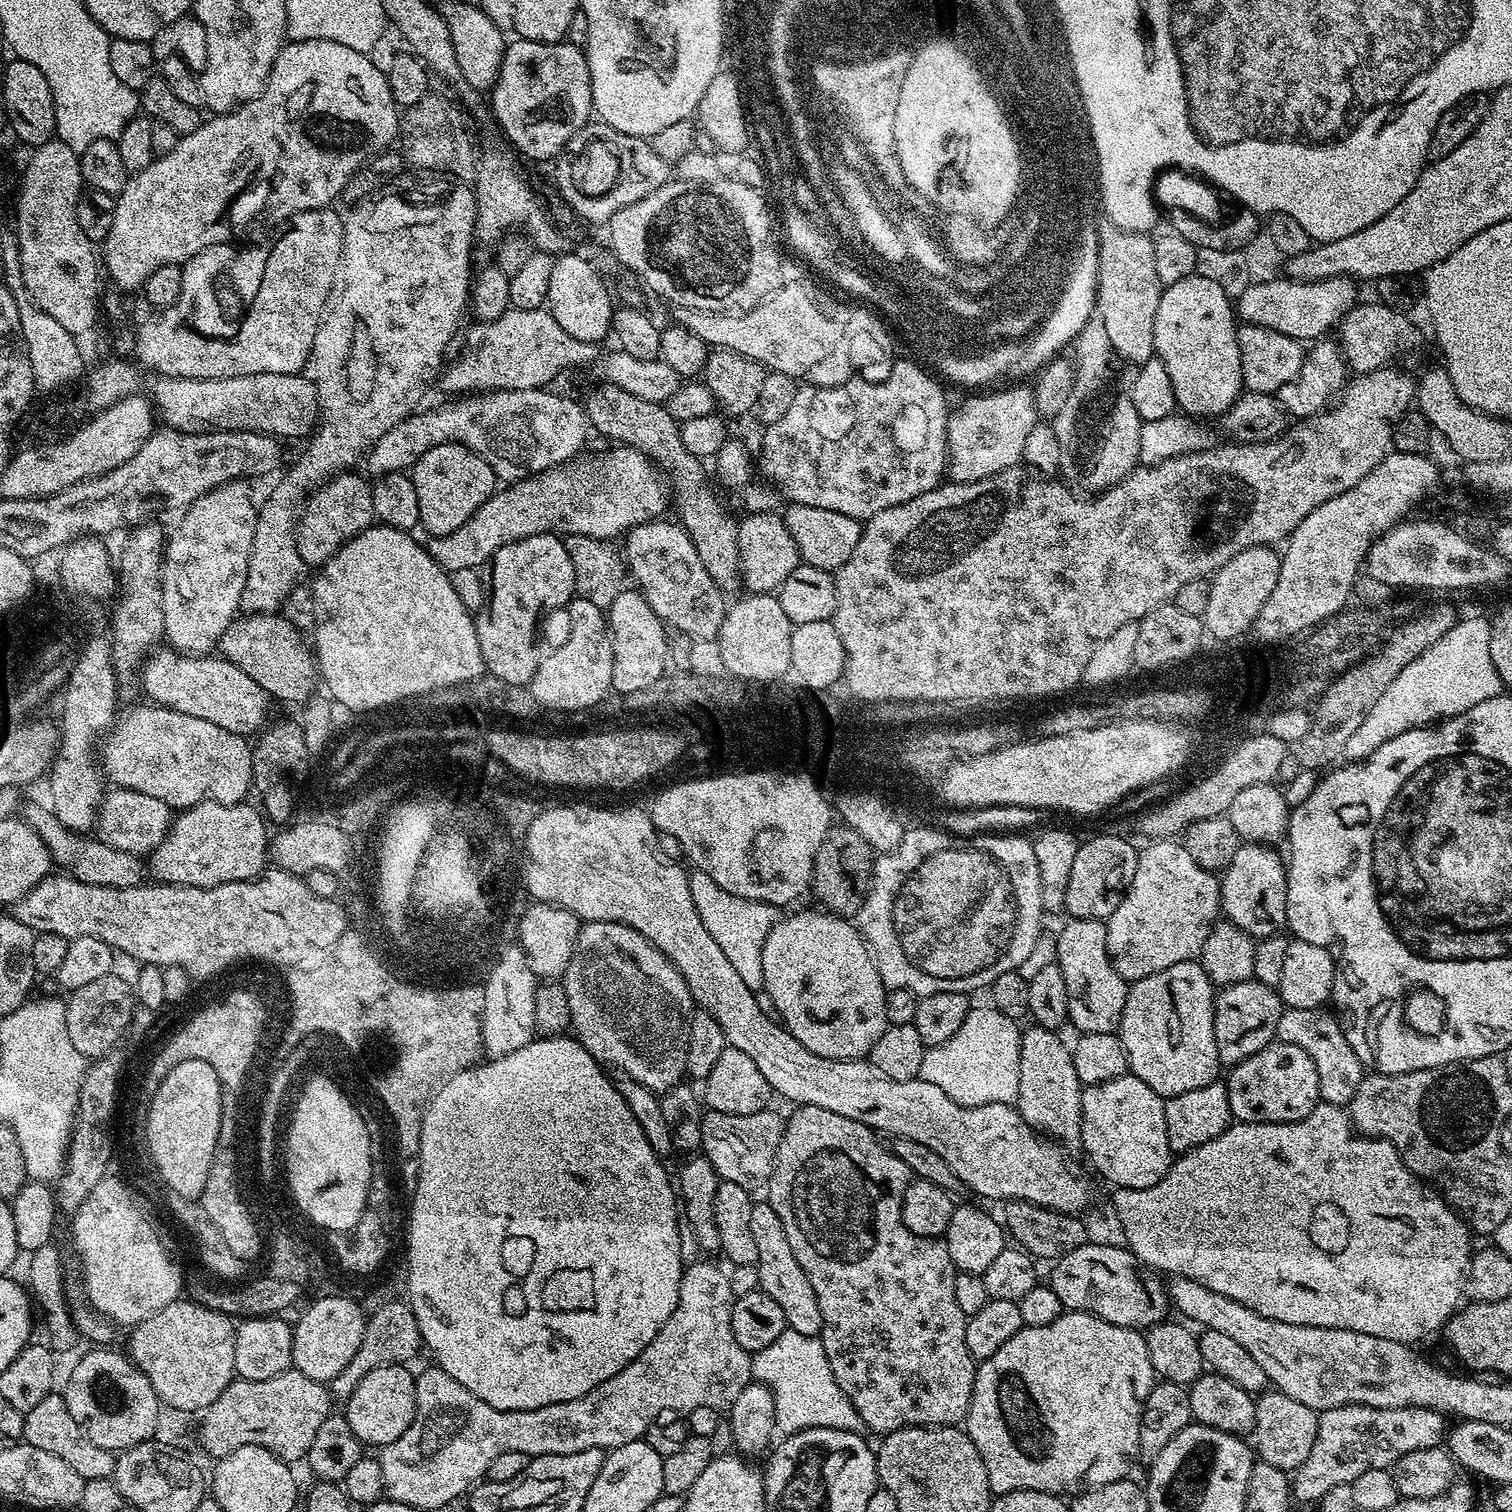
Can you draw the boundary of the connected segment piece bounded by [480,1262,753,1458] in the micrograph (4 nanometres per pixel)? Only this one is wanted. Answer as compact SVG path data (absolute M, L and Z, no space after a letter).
M701 1262L689 1263L687 1267L681 1271L677 1302L668 1321L661 1326L652 1341L650 1341L614 1378L602 1382L597 1388L590 1390L582 1398L574 1398L570 1402L558 1402L550 1406L538 1406L534 1410L514 1410L513 1412L500 1412L498 1409L492 1408L489 1405L486 1408L480 1408L480 1412L484 1412L484 1416L492 1416L492 1428L496 1428L496 1448L492 1448L492 1452L500 1454L500 1448L509 1448L511 1452L526 1454L531 1458L533 1456L549 1456L550 1454L574 1454L575 1452L594 1450L595 1448L611 1450L623 1444L628 1444L632 1440L641 1439L645 1430L650 1426L650 1422L654 1422L654 1418L658 1418L658 1414L662 1414L662 1410L674 1410L675 1412L684 1414L687 1413L689 1408L697 1408L698 1406L710 1406L717 1410L724 1410L732 1405L738 1398L738 1394L741 1390L753 1379L752 1356L742 1346L738 1346L738 1342L730 1330L730 1314L732 1313L734 1297L728 1285L727 1275L725 1275L723 1271L721 1273L716 1272L716 1268L712 1264L700 1263Z

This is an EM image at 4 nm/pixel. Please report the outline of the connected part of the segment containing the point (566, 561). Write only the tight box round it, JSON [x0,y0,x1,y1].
[475,533,575,686]

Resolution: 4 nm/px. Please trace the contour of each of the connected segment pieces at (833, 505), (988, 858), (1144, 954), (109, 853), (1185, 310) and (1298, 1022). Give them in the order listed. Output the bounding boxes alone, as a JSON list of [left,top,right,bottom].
[[758,363,950,522],[890,836,1017,980],[1106,839,1220,981],[22,804,144,888],[1154,274,1244,418],[1276,1007,1366,1106]]

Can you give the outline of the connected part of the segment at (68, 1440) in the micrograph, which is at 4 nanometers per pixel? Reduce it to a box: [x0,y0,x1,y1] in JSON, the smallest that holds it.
[23,1394,117,1480]

